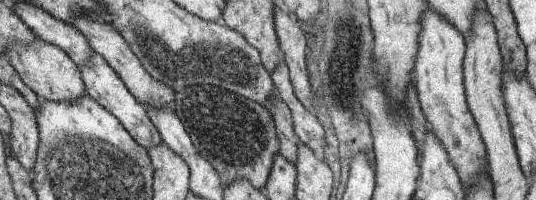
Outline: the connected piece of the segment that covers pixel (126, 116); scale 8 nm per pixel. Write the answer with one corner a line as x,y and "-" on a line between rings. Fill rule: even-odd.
93,53
84,65
78,66
78,69
85,83
86,93
106,107
111,114
114,114
137,142
147,149
160,144
162,137
153,120
149,117
149,112
131,94
126,83
122,81
122,78
119,78
118,73
110,66
110,63
100,54

